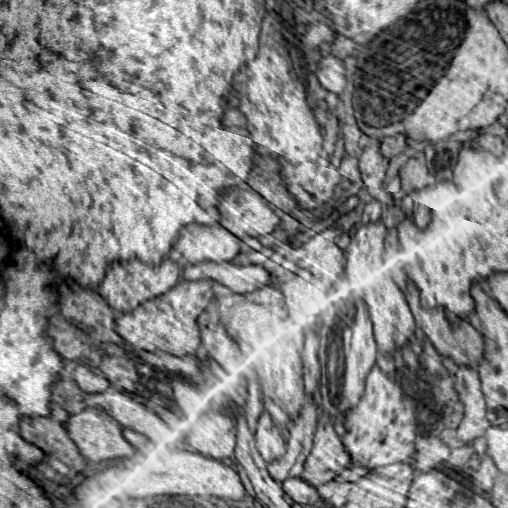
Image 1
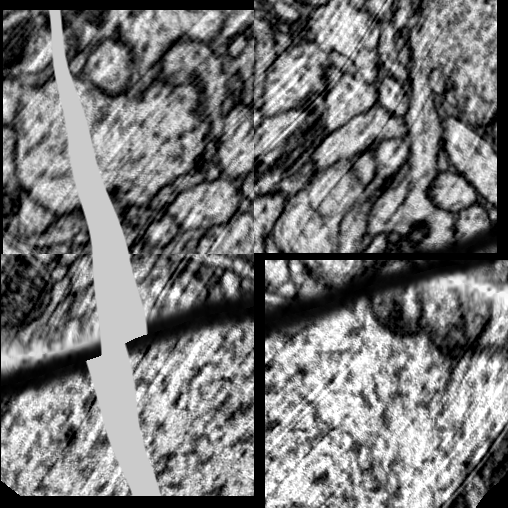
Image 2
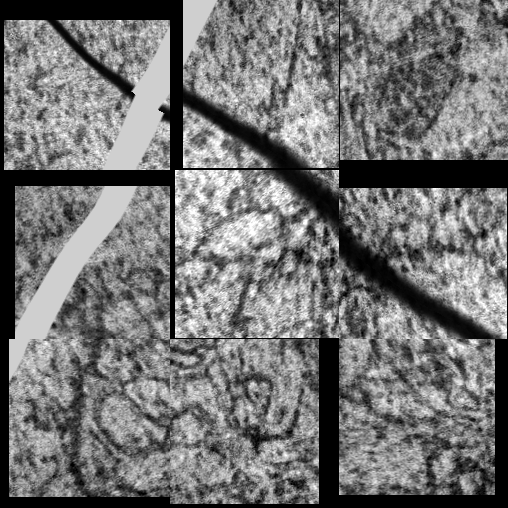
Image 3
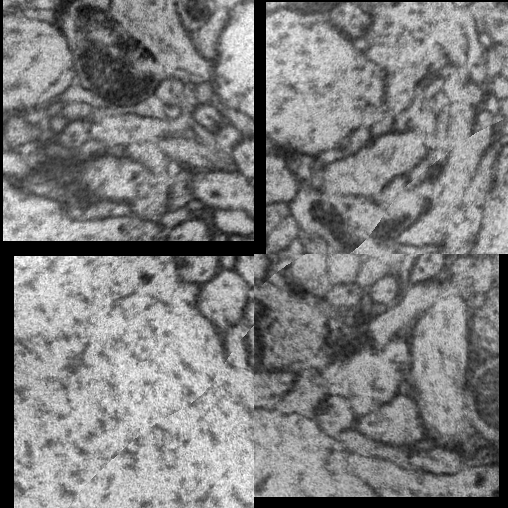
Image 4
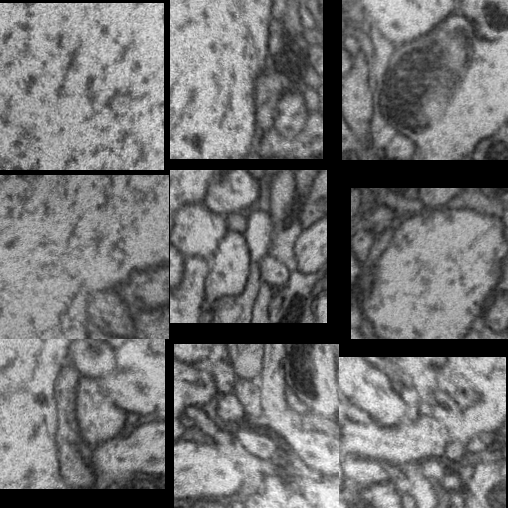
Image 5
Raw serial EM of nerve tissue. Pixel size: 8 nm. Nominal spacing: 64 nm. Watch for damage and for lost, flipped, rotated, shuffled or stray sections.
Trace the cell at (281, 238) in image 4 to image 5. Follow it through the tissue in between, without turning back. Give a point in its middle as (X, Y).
(275, 273)

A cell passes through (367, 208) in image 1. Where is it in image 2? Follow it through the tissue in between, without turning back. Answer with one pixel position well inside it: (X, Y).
(162, 231)

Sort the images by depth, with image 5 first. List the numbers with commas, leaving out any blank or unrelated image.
5, 4, 3, 2, 1

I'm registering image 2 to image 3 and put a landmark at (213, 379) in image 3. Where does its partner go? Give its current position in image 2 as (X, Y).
(390, 208)

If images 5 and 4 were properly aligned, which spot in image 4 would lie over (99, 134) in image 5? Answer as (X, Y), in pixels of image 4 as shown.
(105, 387)

